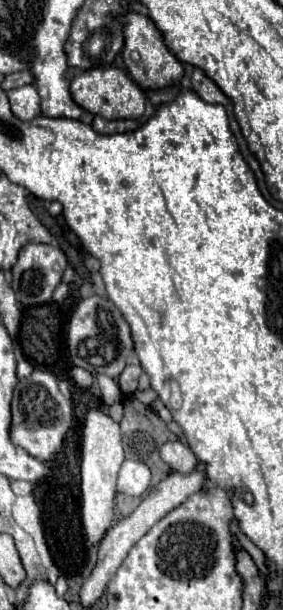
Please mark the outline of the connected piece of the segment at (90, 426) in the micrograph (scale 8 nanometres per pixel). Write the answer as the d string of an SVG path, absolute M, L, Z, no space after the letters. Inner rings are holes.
M106 407L90 409L82 425L82 445L80 445L80 489L82 489L82 525L86 537L92 545L98 545L114 521L114 495L116 477L124 461L122 437L118 423L108 415Z

